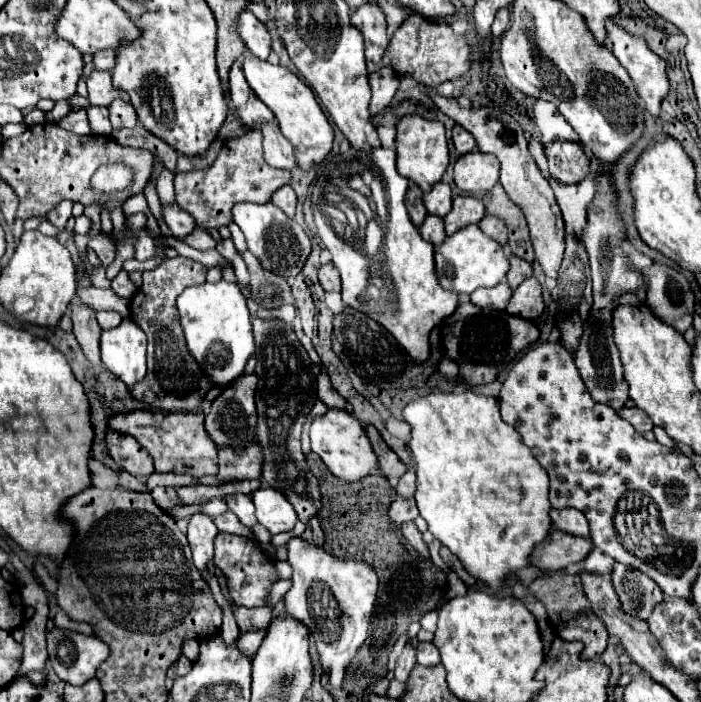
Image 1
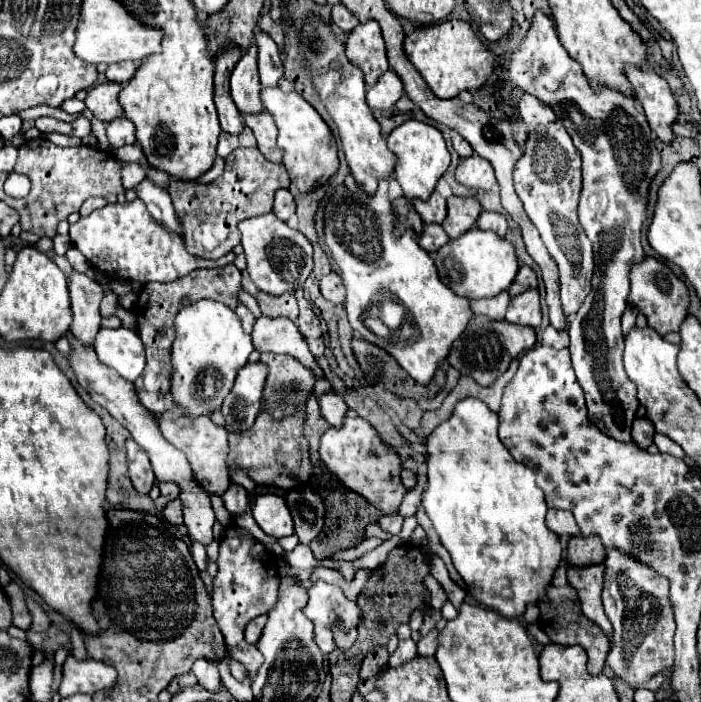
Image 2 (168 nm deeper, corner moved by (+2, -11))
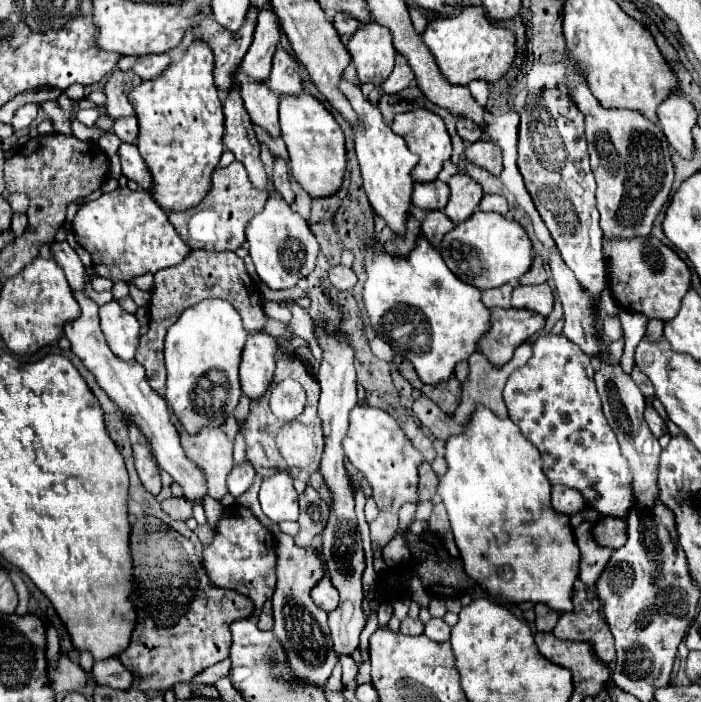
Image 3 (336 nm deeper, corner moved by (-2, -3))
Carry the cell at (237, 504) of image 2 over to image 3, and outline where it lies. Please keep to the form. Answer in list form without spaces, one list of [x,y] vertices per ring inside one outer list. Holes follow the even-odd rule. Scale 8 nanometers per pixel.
[[[242,463],[242,465],[234,465],[234,469],[228,475],[228,491],[232,497],[240,497],[254,481],[254,467],[250,463]]]

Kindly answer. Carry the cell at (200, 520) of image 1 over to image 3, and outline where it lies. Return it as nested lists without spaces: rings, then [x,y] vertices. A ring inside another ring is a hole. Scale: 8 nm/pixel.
[[[76,295],[76,301],[80,305],[80,317],[74,321],[68,321],[64,327],[64,335],[70,341],[70,351],[84,363],[84,367],[96,377],[98,385],[106,391],[106,395],[116,403],[116,407],[120,409],[122,415],[126,415],[136,427],[140,427],[140,431],[144,433],[144,437],[148,439],[150,451],[156,457],[156,463],[162,471],[166,471],[184,491],[184,497],[192,503],[204,503],[204,497],[208,495],[208,487],[206,487],[206,477],[200,471],[200,467],[188,457],[184,455],[184,447],[180,443],[176,425],[172,423],[172,417],[168,413],[166,401],[164,397],[160,397],[150,385],[148,379],[144,375],[144,367],[136,361],[132,363],[124,363],[122,359],[116,359],[116,355],[112,355],[112,351],[106,345],[106,339],[102,335],[100,329],[100,319],[98,319],[98,305],[86,297],[86,295]]]

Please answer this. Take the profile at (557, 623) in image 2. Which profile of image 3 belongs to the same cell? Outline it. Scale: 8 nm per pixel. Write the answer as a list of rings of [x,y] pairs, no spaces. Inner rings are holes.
[[[574,591],[572,593],[574,609],[568,613],[560,613],[560,619],[554,627],[554,635],[558,639],[570,641],[590,641],[596,645],[596,657],[604,663],[612,663],[614,639],[608,623],[600,615],[600,601],[594,591]]]

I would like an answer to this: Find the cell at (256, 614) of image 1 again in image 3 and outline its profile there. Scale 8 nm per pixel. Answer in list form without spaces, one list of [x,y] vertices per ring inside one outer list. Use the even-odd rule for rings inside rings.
[[[264,603],[262,611],[260,611],[258,629],[262,629],[262,631],[270,631],[272,629],[272,605],[270,603]]]

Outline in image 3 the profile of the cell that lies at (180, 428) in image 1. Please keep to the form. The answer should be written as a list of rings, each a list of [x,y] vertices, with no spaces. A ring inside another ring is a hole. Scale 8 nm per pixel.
[[[202,427],[196,435],[180,429],[180,441],[186,455],[204,471],[210,497],[220,501],[228,493],[226,477],[232,471],[232,441],[224,427]]]

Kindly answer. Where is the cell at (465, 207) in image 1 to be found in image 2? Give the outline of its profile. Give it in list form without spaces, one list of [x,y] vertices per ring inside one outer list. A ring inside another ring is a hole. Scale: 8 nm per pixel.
[[[450,197],[448,199],[448,217],[444,219],[442,227],[450,239],[460,237],[468,229],[476,225],[482,207],[474,197]]]

